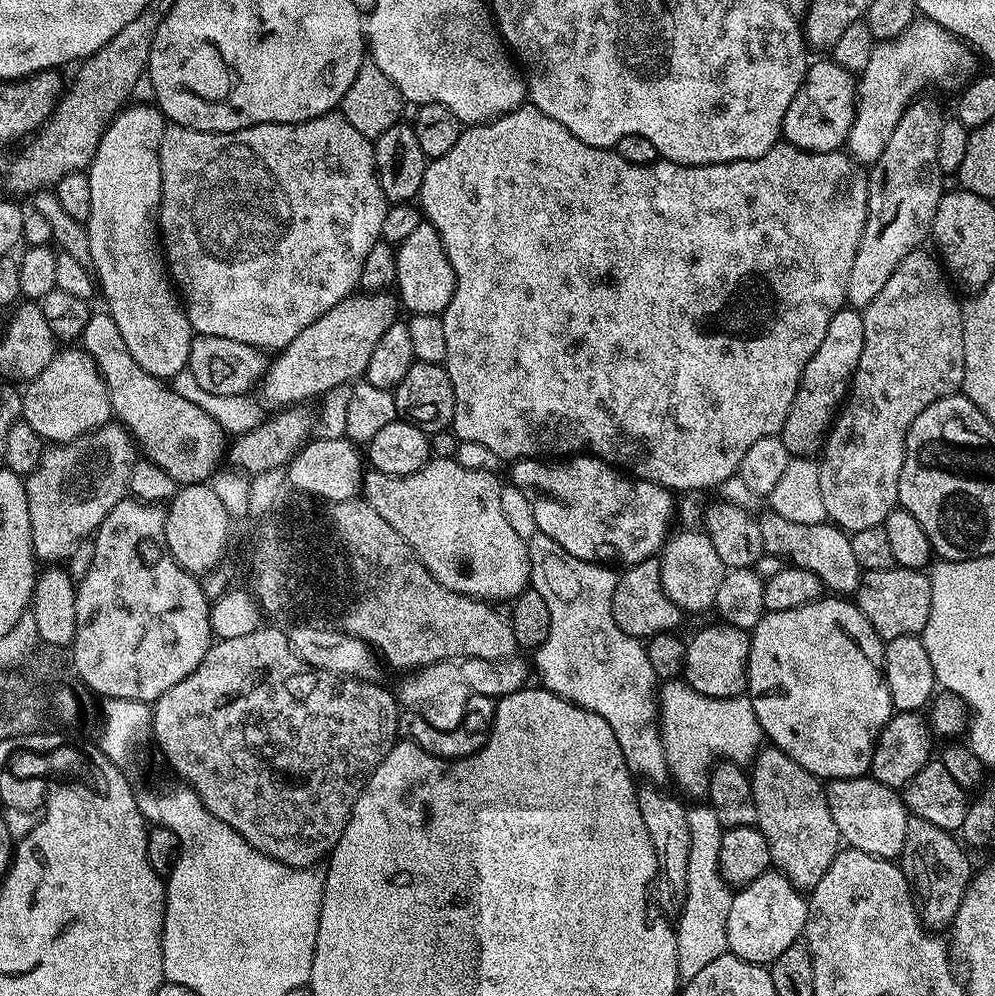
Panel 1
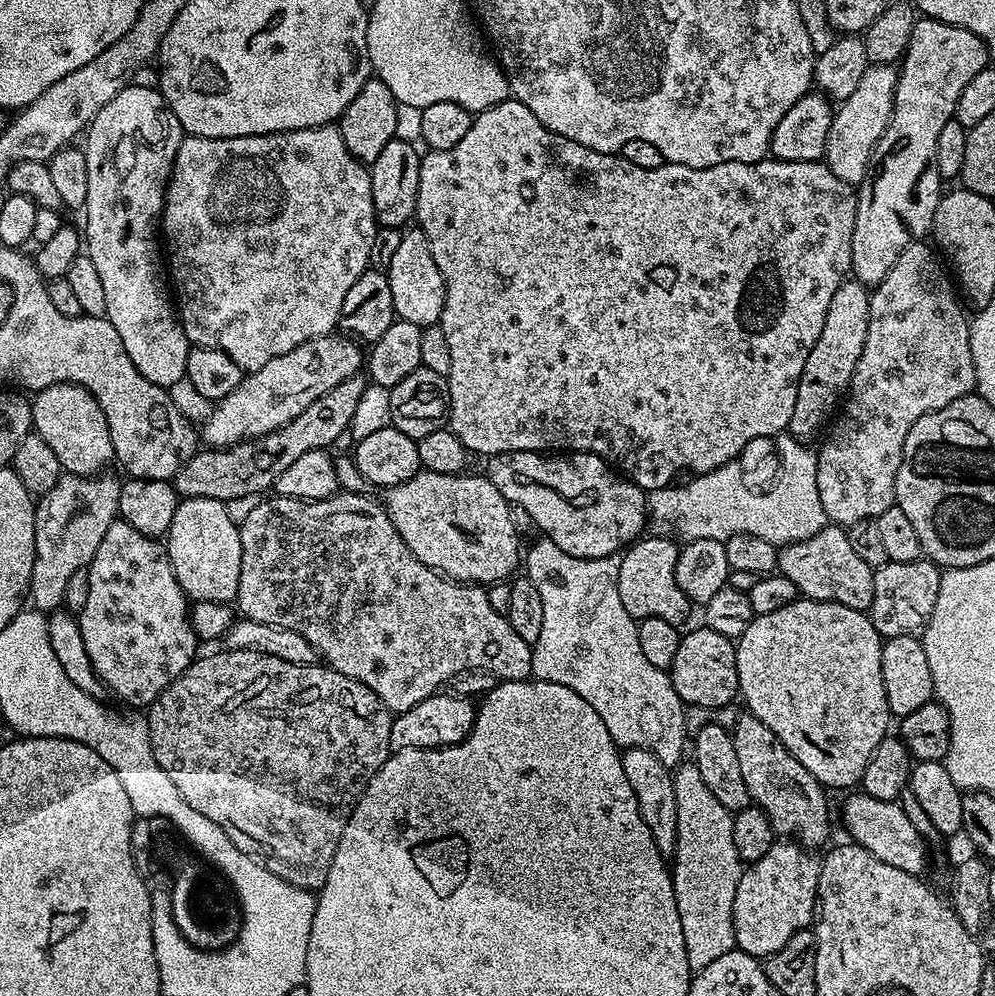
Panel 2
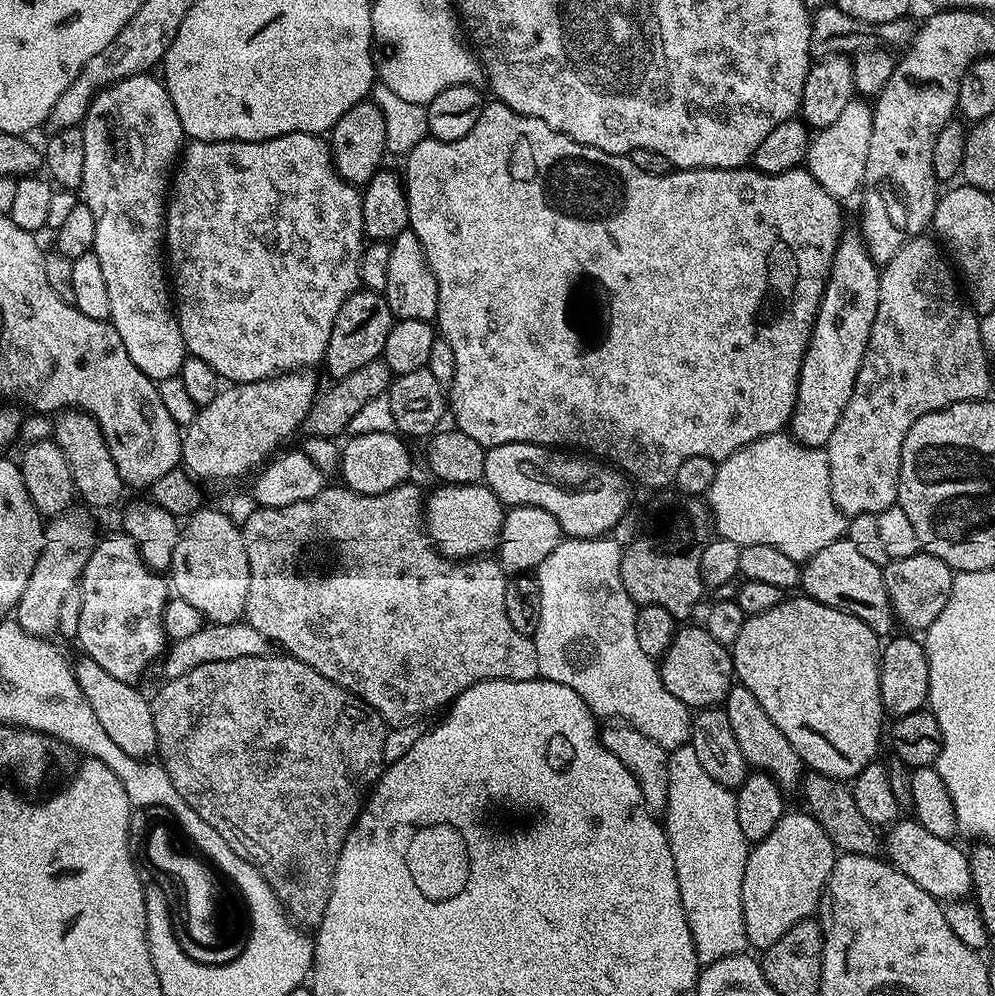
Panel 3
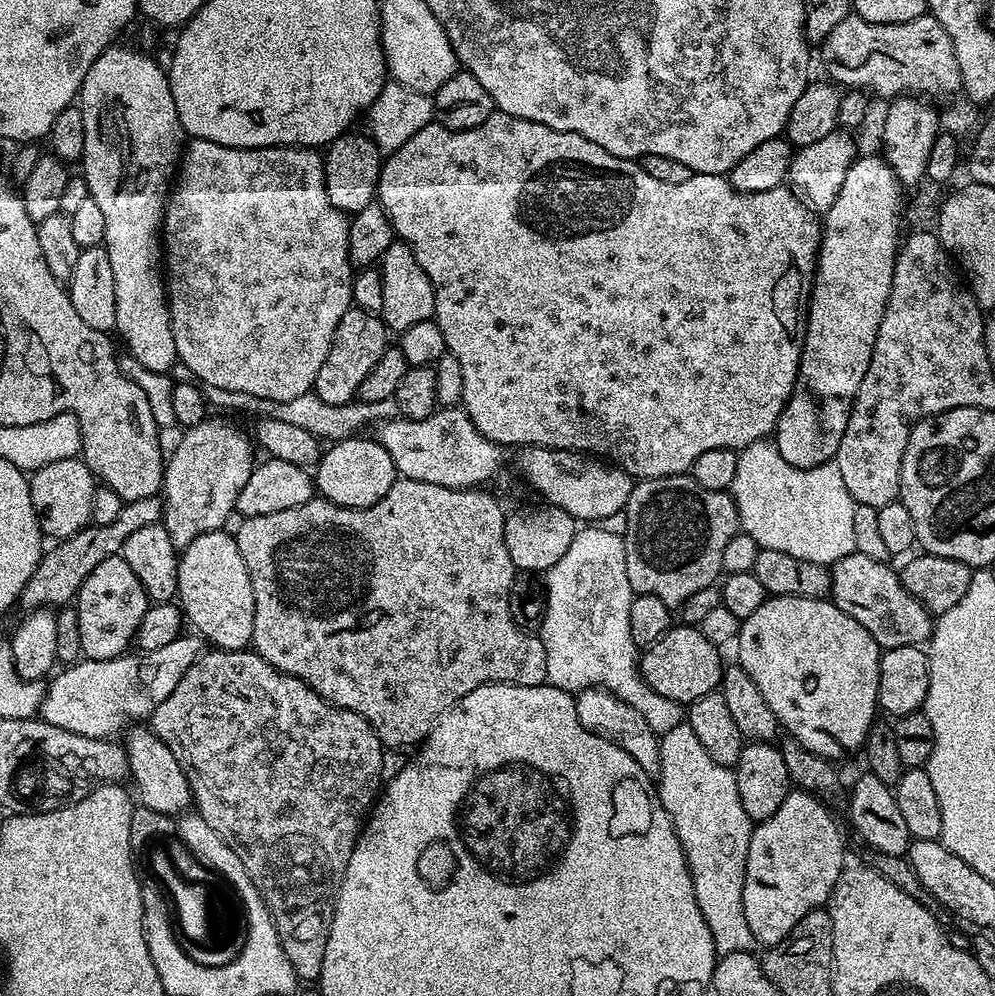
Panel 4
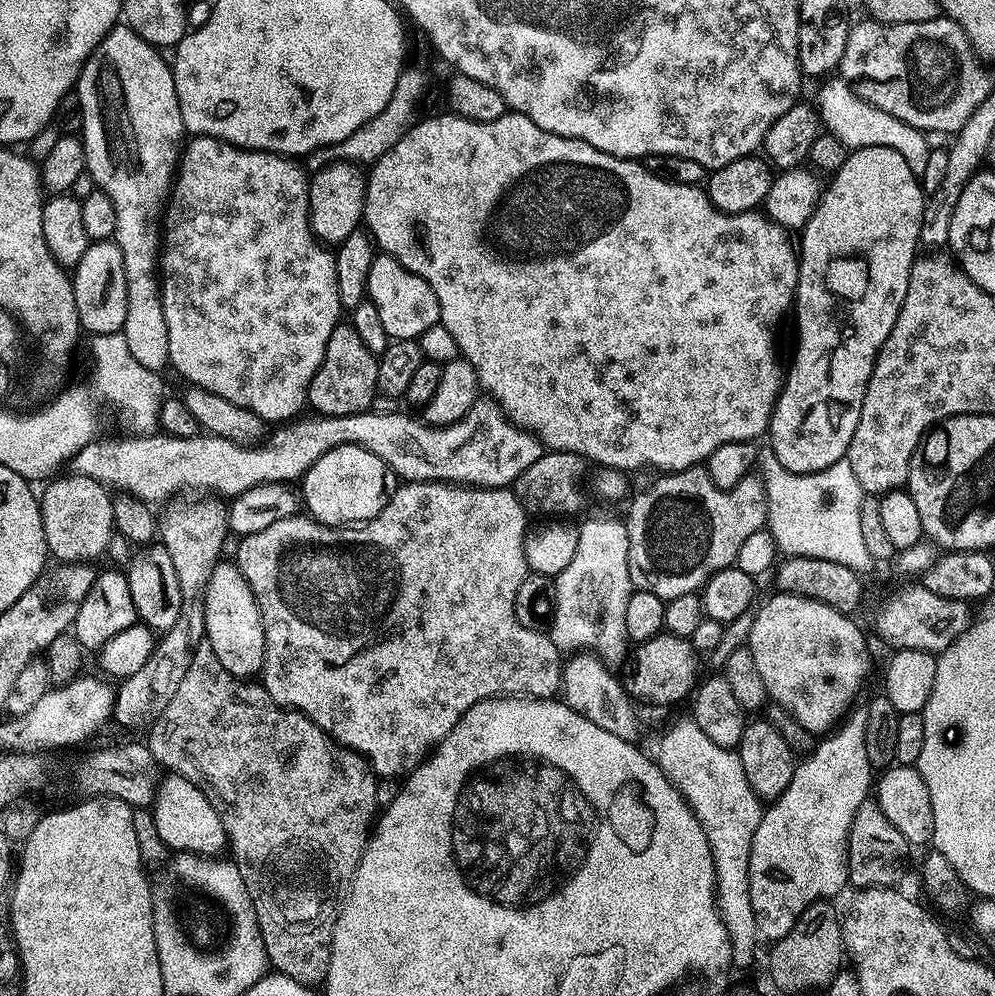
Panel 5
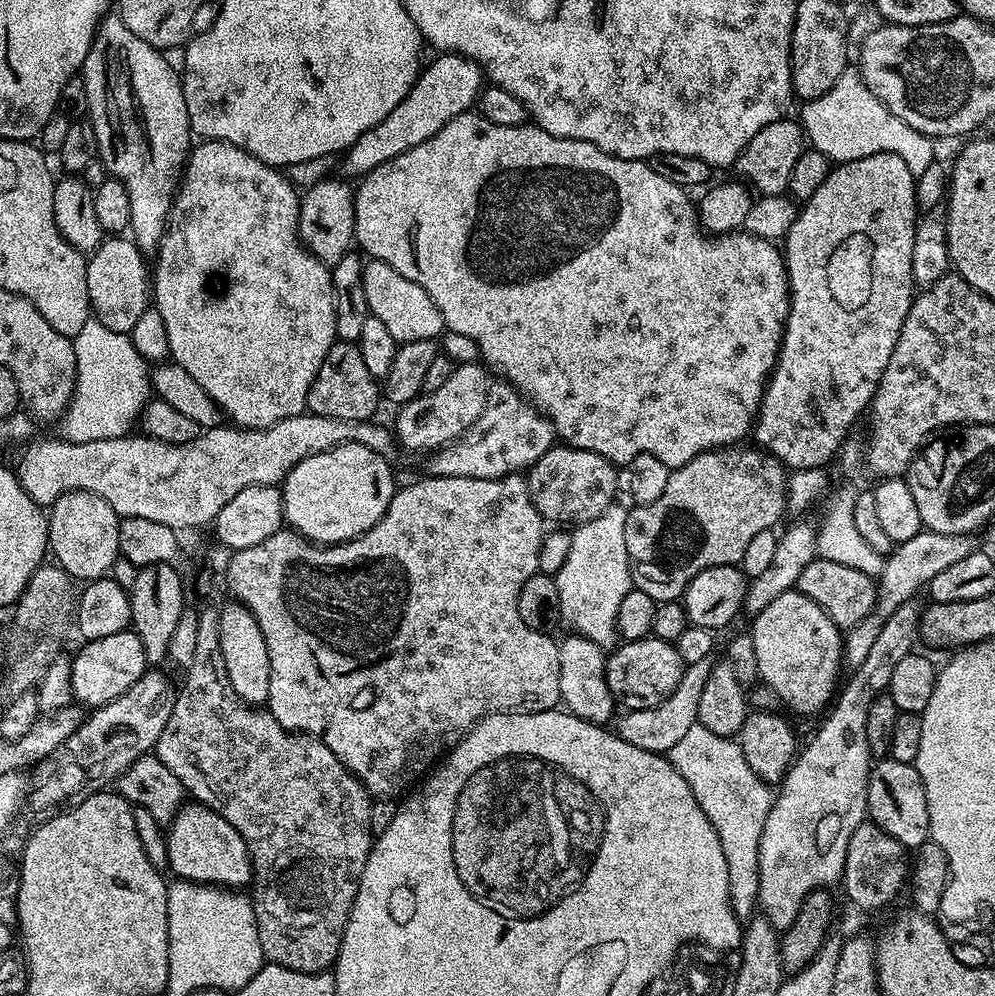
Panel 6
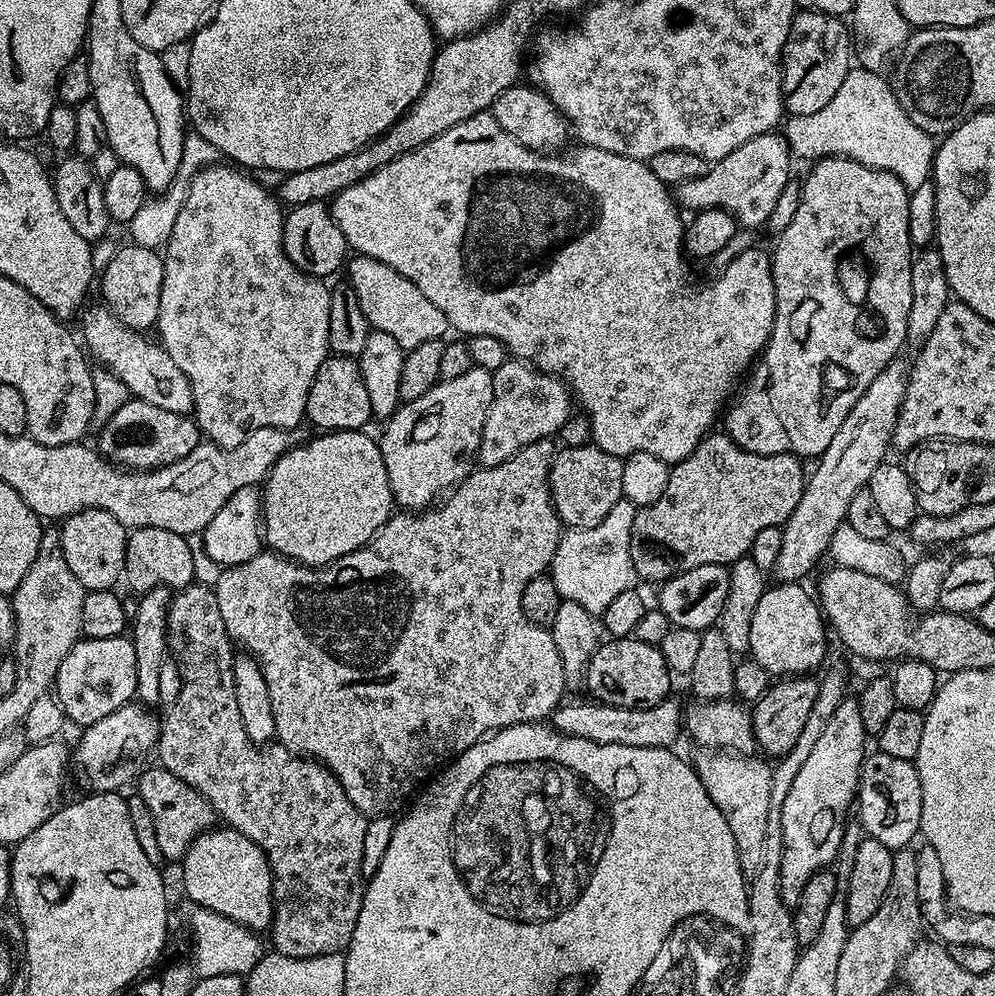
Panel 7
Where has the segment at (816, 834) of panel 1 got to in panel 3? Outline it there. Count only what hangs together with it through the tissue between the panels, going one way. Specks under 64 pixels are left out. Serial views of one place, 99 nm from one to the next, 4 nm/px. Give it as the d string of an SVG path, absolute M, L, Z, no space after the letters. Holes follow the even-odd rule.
M739 682L733 683L722 705L726 718L730 718L730 726L734 729L734 739L738 741L738 747L742 750L742 758L746 758L749 769L763 770L775 778L781 789L794 789L801 783L806 772L806 765L801 760L798 750L790 746L790 738L770 722L770 714L762 710L758 698L746 690L746 686Z

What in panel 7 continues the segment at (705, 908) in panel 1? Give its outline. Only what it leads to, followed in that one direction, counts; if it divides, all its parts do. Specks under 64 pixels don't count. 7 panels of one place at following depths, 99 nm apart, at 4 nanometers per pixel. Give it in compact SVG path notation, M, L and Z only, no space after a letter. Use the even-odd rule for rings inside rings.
M701 747L700 753L694 759L694 767L702 786L710 794L710 798L722 810L726 818L726 826L730 826L730 834L734 834L734 842L738 850L738 862L745 877L752 878L762 866L762 842L766 839L766 813L770 811L770 782L772 781L772 768L764 765L763 759L752 760L751 755L737 754L731 750L713 750Z

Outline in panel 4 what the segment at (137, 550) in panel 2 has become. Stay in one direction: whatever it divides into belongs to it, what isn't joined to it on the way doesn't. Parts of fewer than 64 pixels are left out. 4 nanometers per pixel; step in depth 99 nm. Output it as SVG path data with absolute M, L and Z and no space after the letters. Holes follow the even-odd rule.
M117 554L106 558L106 562L98 562L98 566L90 570L90 574L76 592L74 607L78 614L78 630L82 633L84 656L89 660L113 660L125 655L133 647L136 631L150 607L150 601L142 582L138 582L138 574L134 574L134 570L126 566L124 557Z

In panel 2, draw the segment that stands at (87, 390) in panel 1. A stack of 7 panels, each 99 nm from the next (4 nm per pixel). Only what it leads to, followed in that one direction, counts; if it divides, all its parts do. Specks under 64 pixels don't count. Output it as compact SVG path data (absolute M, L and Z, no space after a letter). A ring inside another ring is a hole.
M54 383L48 388L39 389L30 403L35 435L42 437L46 446L58 454L58 462L65 473L76 478L92 478L107 460L113 459L106 414L102 414L102 406L98 406L91 392L81 384Z

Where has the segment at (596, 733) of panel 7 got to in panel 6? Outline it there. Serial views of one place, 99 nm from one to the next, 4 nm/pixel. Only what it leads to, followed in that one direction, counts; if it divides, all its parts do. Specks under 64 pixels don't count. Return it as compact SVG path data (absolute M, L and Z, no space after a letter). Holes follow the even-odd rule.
M707 656L699 662L687 665L682 674L682 682L678 682L674 694L670 694L666 702L653 708L633 708L625 711L623 713L625 716L621 715L615 721L615 724L617 723L614 728L615 735L630 742L630 746L638 746L638 750L667 754L685 736L686 730L697 724L698 701L702 699L702 690L706 687L706 678L710 678L713 663L713 657Z

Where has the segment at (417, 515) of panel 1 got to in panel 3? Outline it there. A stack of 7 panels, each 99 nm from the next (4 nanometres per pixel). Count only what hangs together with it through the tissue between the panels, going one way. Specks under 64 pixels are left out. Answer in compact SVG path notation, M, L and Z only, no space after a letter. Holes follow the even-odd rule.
M483 483L444 484L426 500L426 531L437 552L449 558L472 558L497 547L505 505Z

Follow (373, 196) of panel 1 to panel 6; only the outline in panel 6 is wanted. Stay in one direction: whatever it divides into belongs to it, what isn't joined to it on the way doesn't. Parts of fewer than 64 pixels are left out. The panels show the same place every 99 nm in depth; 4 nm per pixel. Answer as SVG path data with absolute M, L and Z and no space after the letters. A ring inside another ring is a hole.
M204 140L198 144L189 151L172 208L168 212L164 236L155 257L156 264L154 260L154 308L162 314L162 322L166 322L166 338L171 359L178 366L182 366L182 370L186 370L186 374L190 374L190 378L194 378L194 382L202 386L202 390L206 390L206 394L216 403L221 413L227 419L229 416L233 425L244 430L269 428L274 426L274 422L282 422L282 418L294 418L307 409L310 386L330 346L337 343L334 310L336 295L332 285L332 273L329 265L322 263L300 243L300 196L297 187L284 176L279 167L263 164L256 156L251 156L246 150L228 144L225 140Z

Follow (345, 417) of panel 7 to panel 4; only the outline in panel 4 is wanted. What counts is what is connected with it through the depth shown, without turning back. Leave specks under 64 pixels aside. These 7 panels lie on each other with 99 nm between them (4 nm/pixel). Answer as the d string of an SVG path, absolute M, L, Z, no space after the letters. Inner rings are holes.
M353 306L346 314L342 314L342 322L338 322L338 330L332 339L330 354L326 354L322 370L318 370L314 389L317 398L330 406L353 403L362 382L382 358L384 349L389 347L388 336L390 337L389 329L385 328L383 319L377 313Z

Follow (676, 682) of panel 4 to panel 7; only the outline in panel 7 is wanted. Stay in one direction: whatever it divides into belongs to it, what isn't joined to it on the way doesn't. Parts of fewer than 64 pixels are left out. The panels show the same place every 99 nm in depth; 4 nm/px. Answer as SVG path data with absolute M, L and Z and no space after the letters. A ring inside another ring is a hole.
M612 638L609 644L601 643L592 655L586 673L586 688L593 692L595 699L602 704L611 704L613 708L649 708L669 699L672 688L673 673L670 671L666 658L660 653L657 645L648 645L635 638Z

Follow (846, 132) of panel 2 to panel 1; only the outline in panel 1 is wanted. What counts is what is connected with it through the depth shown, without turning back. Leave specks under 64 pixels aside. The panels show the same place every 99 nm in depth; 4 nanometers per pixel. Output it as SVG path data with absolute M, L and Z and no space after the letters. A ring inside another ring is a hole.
M916 18L908 28L902 30L892 40L881 40L875 45L870 54L870 63L866 70L859 73L856 86L856 117L850 126L850 134L846 141L847 151L853 160L861 166L871 166L886 150L886 142L890 142L890 134L894 134L894 126L908 109L909 104L917 99L916 96L923 88L956 88L963 89L964 85L973 79L977 71L973 49L965 44L959 36L950 30L938 26L927 18Z

